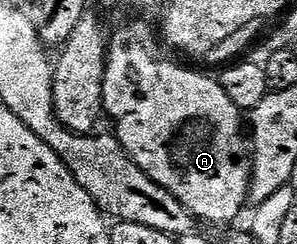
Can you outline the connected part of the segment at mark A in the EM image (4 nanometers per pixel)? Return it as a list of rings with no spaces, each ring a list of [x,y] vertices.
[[[126,23],[119,29],[115,35],[111,34],[108,39],[108,50],[106,52],[106,72],[104,73],[104,85],[102,86],[102,110],[112,122],[118,126],[116,137],[122,143],[122,148],[126,150],[132,157],[132,161],[136,161],[136,165],[140,165],[142,171],[148,173],[148,177],[152,177],[152,181],[156,181],[156,185],[160,185],[164,189],[168,189],[168,193],[172,193],[172,197],[176,197],[180,202],[188,208],[195,218],[202,219],[206,223],[230,223],[242,211],[242,206],[247,206],[250,198],[250,181],[252,178],[252,151],[248,146],[248,139],[242,136],[242,123],[244,127],[244,115],[239,111],[236,105],[232,105],[232,97],[228,97],[228,93],[224,93],[221,82],[217,78],[209,79],[206,75],[201,75],[198,71],[189,71],[186,67],[181,67],[178,63],[173,63],[170,59],[162,56],[162,51],[158,48],[159,36],[146,23]]]

